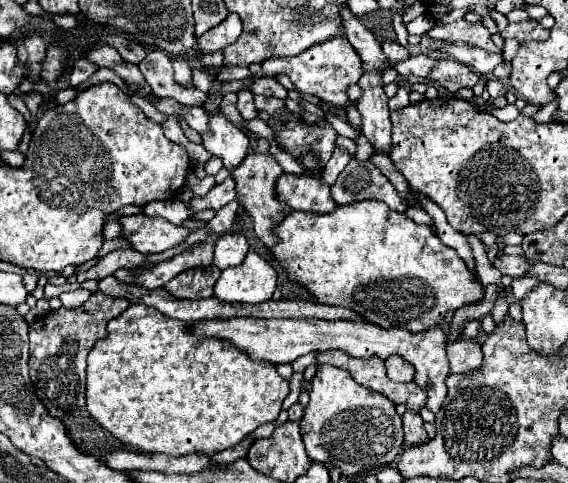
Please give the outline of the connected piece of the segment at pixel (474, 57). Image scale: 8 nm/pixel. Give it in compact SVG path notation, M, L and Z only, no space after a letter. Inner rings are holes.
M427 32L421 34L421 48L423 50L437 50L457 62L463 62L465 66L469 66L475 74L487 76L495 70L497 64L503 62L501 54L489 54L485 50L481 50L479 46L469 46L463 42L443 42L443 40L435 40L429 38Z

